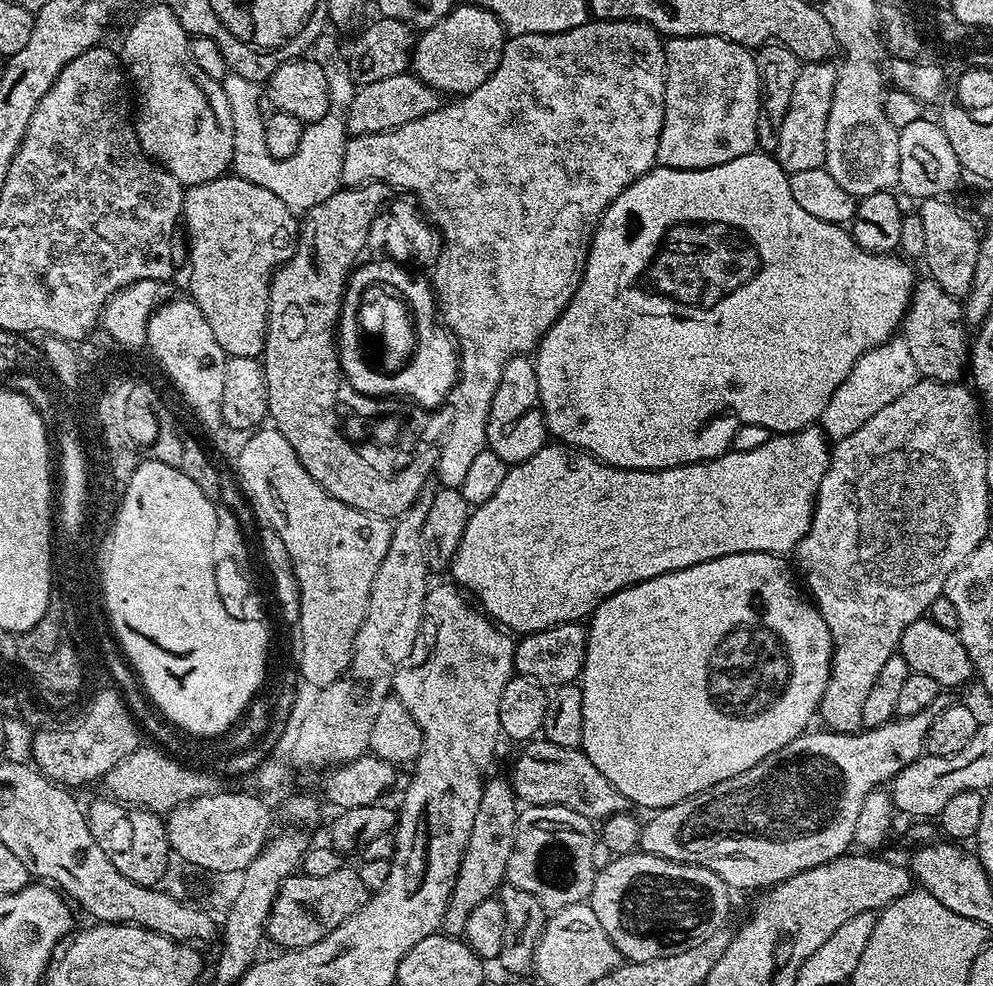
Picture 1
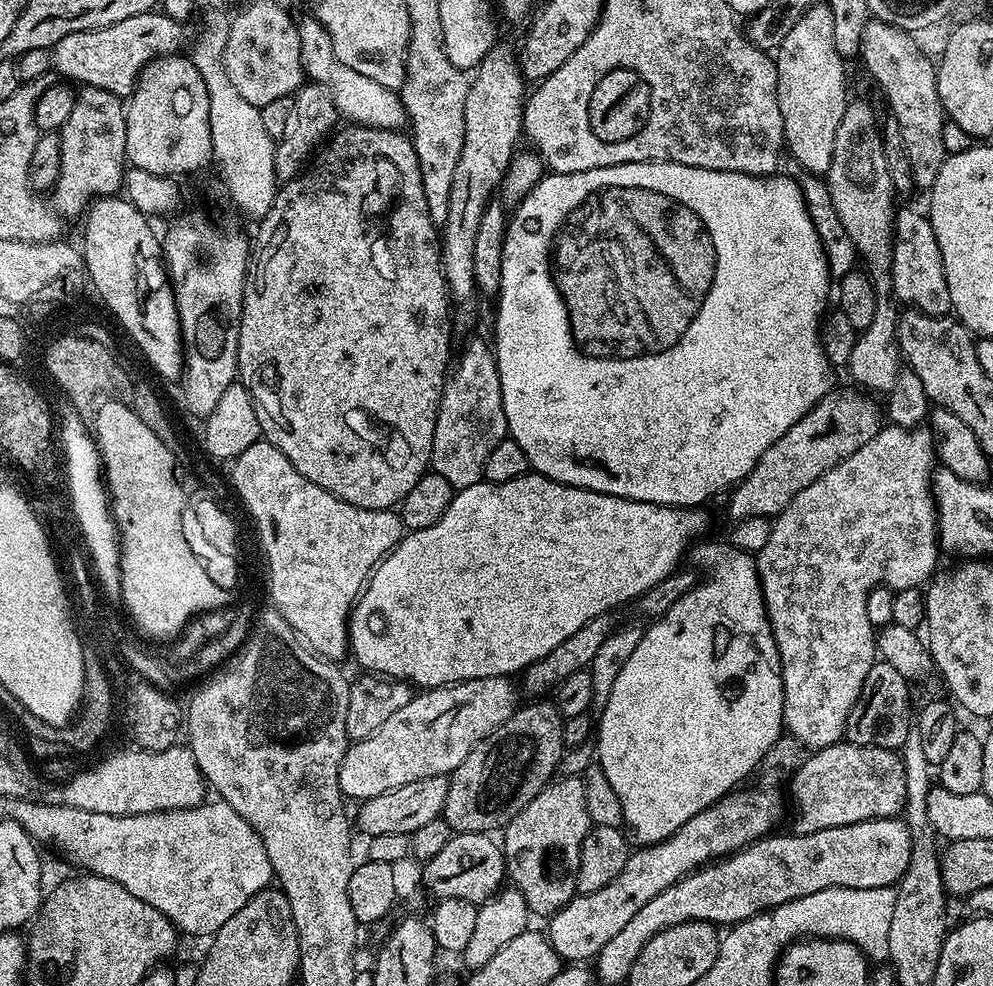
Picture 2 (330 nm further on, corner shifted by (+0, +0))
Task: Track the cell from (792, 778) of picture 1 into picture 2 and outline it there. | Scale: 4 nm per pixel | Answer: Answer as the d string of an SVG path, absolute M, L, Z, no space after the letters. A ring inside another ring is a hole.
M756 788L753 792L733 790L706 810L694 814L686 826L674 830L670 838L657 844L640 846L629 855L622 874L614 882L606 882L602 890L594 890L573 896L572 901L552 913L547 921L546 935L550 946L564 962L588 962L615 938L630 918L650 902L650 898L662 894L666 886L674 886L683 876L739 852L758 840L764 839L784 816L784 804L772 788Z

